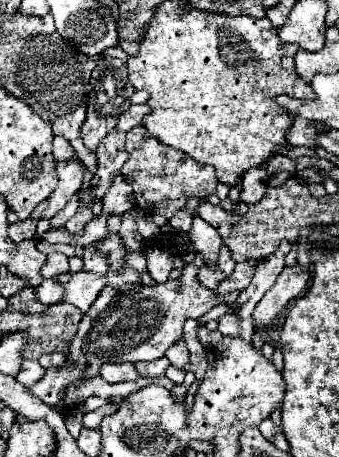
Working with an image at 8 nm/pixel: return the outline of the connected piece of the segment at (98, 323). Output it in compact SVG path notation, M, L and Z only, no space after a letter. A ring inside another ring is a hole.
M195 255L193 263L183 267L183 277L177 281L167 281L163 285L155 285L155 287L131 287L131 289L113 289L113 287L105 287L99 295L99 299L95 299L95 303L89 307L89 311L85 313L85 317L79 323L79 331L75 335L75 339L71 341L71 359L73 363L65 363L63 371L45 371L43 379L39 379L39 383L35 383L33 387L29 387L29 393L33 393L37 399L41 399L45 405L57 405L61 393L67 389L67 383L77 383L83 377L93 377L99 375L99 367L103 363L137 363L137 361L155 361L161 359L165 355L165 351L183 335L183 323L185 319L199 319L201 315L205 315L209 309L213 309L215 305L221 303L233 303L239 293L227 293L223 297L217 295L217 291L205 289L199 279L197 279L197 271L203 263L203 255Z

